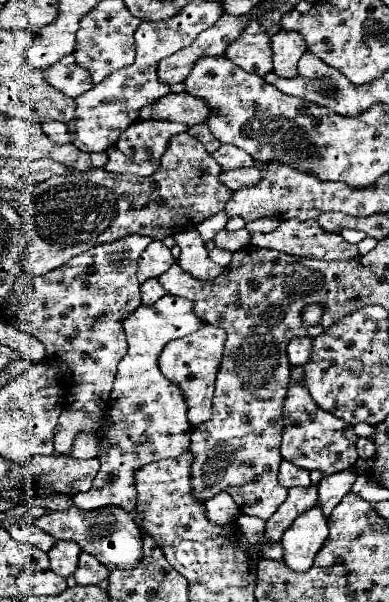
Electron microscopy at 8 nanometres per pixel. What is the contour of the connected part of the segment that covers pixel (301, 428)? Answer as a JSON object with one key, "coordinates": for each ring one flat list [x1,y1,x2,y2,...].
{"coordinates":[[294,367,290,373,288,395,284,399,286,429,282,433,280,455,282,459,294,463,300,469,320,471,322,477,350,469,358,461,356,453,358,435,354,433,352,425,344,423,344,419,338,419,332,413,316,407,314,399,308,395,308,389,302,385,302,373,304,373,302,367]]}

